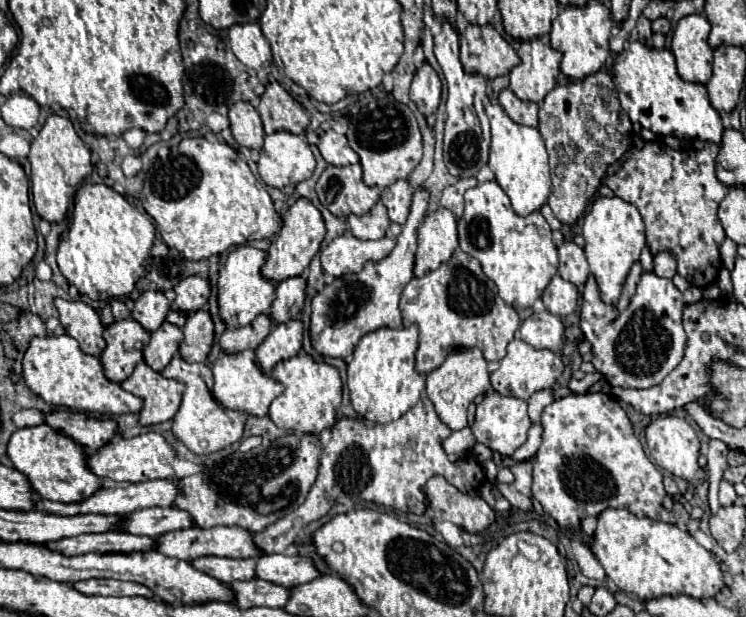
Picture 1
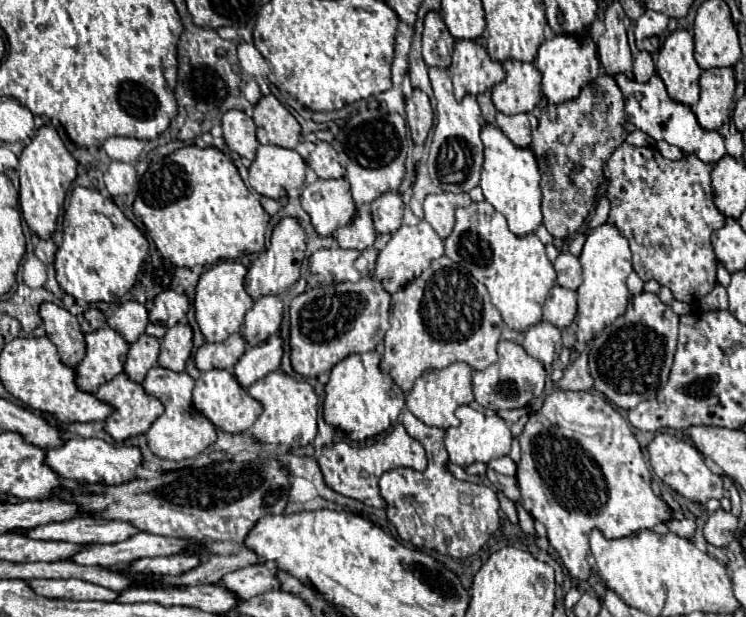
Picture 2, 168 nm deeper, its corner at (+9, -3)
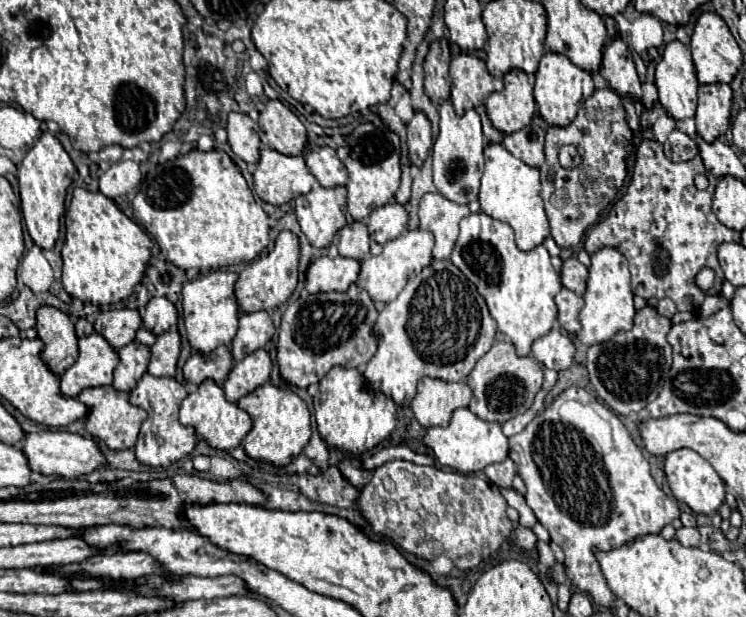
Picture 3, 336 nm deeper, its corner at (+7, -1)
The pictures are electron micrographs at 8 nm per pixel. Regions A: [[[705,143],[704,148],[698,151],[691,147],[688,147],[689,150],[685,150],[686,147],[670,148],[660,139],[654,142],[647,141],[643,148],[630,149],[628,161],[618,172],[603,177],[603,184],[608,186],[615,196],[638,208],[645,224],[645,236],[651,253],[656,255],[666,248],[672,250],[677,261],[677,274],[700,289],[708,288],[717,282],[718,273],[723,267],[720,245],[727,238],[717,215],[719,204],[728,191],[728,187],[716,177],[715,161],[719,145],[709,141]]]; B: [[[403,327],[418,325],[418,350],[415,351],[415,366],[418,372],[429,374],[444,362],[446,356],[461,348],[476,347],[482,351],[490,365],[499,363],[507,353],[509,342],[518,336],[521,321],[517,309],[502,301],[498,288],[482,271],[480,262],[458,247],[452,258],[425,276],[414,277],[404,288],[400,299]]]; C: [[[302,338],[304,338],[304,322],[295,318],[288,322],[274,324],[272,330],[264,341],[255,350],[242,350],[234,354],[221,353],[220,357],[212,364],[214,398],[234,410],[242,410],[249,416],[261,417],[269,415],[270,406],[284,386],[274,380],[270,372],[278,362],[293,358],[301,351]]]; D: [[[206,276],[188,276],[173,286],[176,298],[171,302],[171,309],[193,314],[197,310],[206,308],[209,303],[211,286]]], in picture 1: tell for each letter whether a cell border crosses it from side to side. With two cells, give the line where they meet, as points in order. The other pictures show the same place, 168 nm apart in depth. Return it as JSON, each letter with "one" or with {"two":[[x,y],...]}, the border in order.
{"A":"one","B":"one","C":{"two":[[255,350],[255,360],[269,373]]},"D":"one"}

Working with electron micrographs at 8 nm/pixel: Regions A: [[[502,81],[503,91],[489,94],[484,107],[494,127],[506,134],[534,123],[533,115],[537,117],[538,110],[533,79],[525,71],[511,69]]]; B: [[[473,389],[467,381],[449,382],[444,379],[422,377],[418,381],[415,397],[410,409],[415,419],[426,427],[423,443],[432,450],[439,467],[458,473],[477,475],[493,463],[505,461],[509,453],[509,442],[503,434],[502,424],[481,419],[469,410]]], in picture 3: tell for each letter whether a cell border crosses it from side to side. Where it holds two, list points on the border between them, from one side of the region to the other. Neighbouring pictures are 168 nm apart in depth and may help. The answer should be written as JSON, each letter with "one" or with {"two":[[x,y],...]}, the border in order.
{"A":"one","B":{"two":[[467,407],[459,406],[452,413],[450,420],[445,426],[436,425],[426,428]]}}

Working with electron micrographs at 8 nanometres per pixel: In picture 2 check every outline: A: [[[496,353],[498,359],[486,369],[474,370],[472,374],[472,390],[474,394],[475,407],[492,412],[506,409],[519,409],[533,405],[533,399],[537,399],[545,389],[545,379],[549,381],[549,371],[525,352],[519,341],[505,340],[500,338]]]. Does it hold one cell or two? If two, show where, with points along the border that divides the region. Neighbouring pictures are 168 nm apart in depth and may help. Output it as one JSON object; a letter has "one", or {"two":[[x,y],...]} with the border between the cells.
{"A":"one"}

